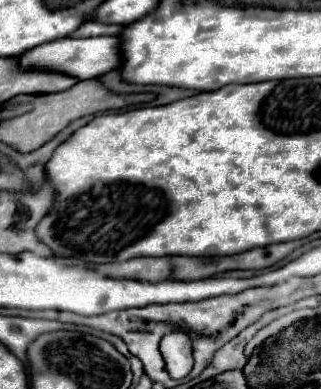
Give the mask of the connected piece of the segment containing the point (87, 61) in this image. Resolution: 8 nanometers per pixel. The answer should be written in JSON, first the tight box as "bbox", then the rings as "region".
{"bbox":[22,36,120,80],"region":[[[100,36],[100,38],[86,38],[86,40],[54,40],[50,44],[40,44],[38,48],[30,48],[22,54],[22,68],[54,68],[56,72],[66,72],[76,80],[90,80],[102,76],[120,64],[118,52],[120,40],[116,36]]]}

